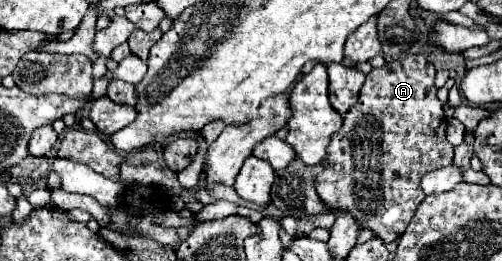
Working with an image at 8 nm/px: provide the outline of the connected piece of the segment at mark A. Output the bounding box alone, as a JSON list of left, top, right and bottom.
[316,53,454,243]

